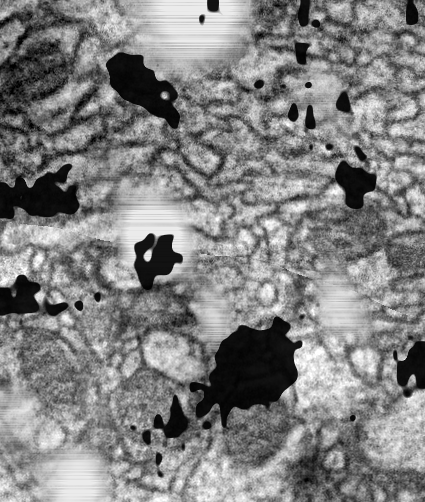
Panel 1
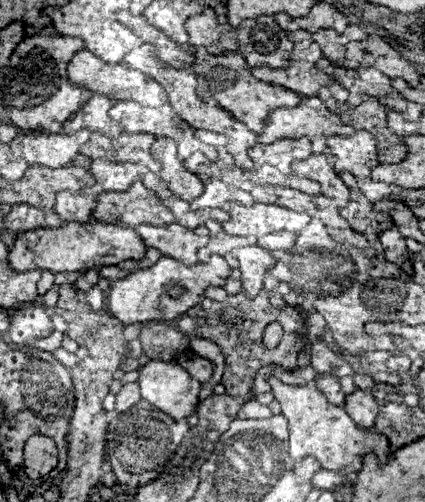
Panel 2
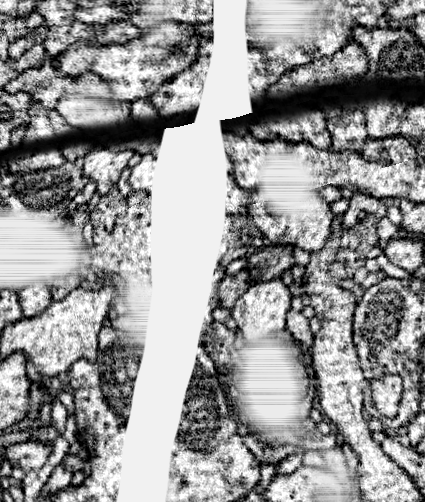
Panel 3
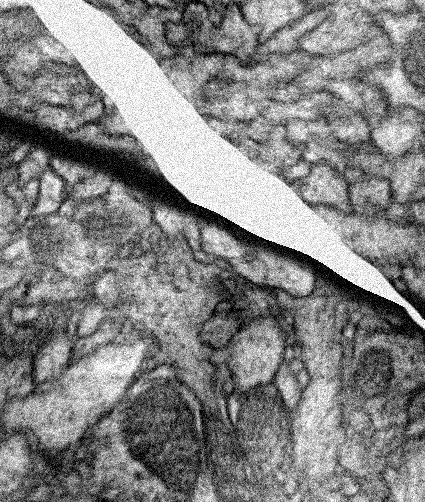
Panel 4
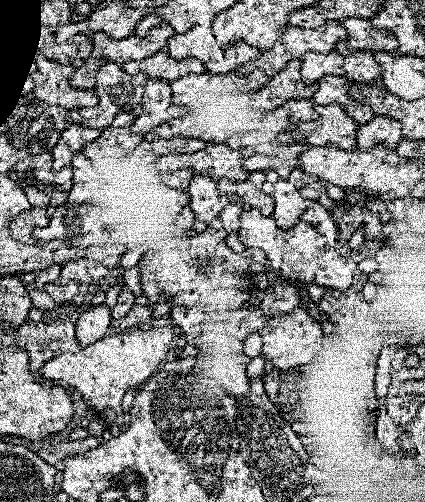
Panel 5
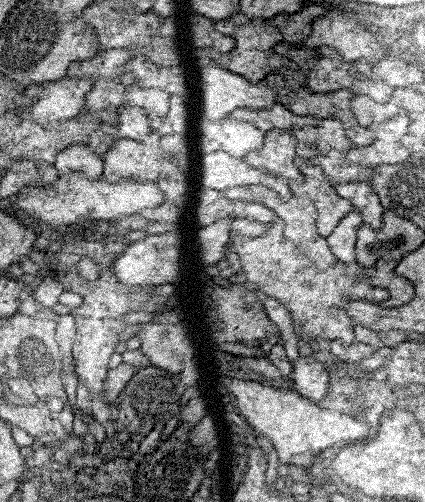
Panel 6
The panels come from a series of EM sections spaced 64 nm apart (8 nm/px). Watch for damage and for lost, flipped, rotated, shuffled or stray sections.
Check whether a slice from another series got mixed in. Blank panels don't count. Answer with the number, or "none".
none

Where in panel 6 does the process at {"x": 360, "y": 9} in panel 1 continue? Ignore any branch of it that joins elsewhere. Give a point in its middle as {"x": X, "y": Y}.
{"x": 333, "y": 30}

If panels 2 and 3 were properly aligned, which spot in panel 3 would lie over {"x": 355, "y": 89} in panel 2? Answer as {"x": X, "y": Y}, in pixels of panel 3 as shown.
{"x": 6, "y": 46}

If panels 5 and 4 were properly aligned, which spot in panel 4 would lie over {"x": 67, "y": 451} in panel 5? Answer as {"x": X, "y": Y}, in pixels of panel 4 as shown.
{"x": 20, "y": 500}

